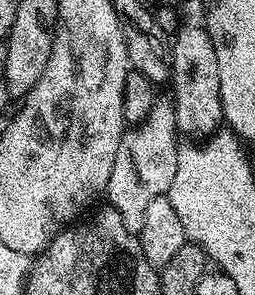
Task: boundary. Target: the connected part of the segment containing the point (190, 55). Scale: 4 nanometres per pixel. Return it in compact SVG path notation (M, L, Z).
M202 20L187 21L174 30L170 38L171 46L171 80L170 96L175 103L175 127L180 134L192 133L192 138L203 139L216 132L224 124L223 108L221 107L221 79L217 71L217 51L213 51L211 36L207 34L207 26Z

